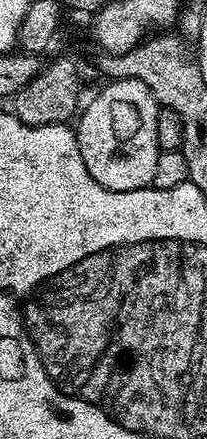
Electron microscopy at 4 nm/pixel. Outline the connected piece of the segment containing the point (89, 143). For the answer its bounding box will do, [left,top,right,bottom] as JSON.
[77,78,160,190]

